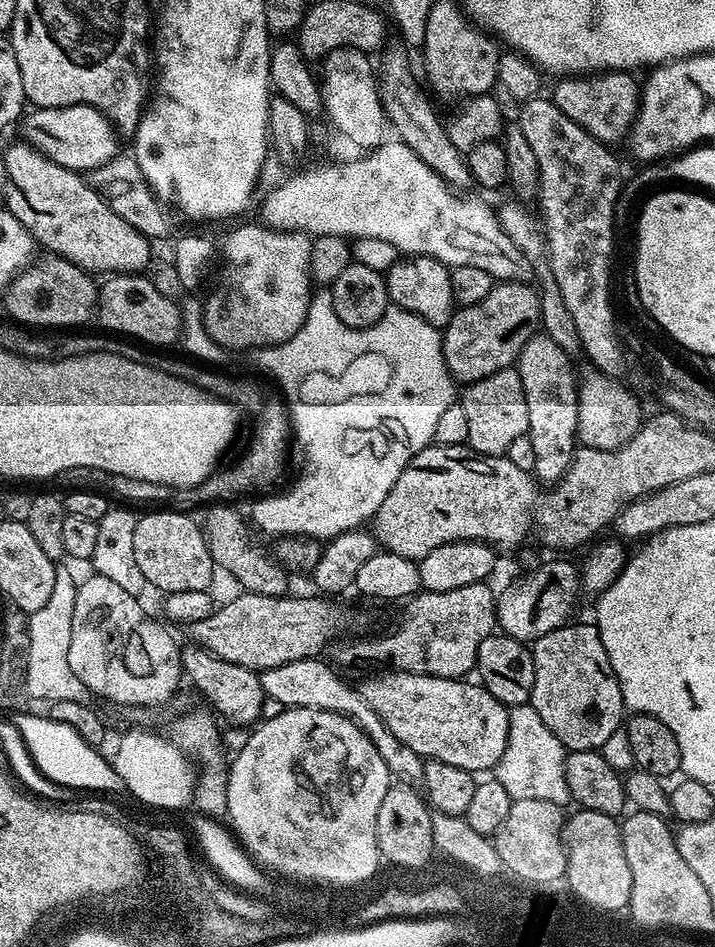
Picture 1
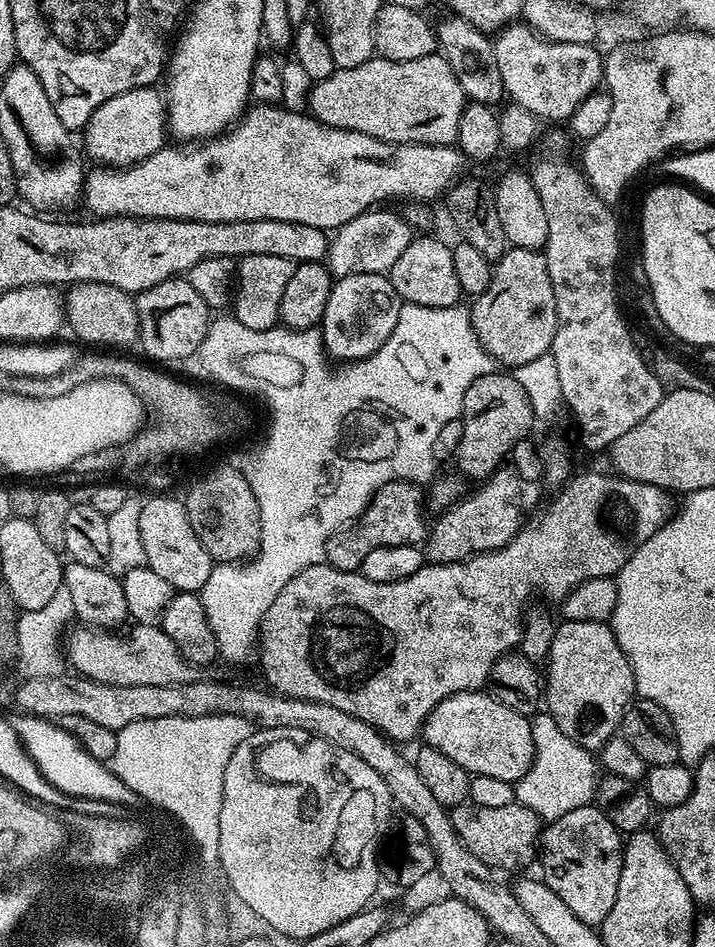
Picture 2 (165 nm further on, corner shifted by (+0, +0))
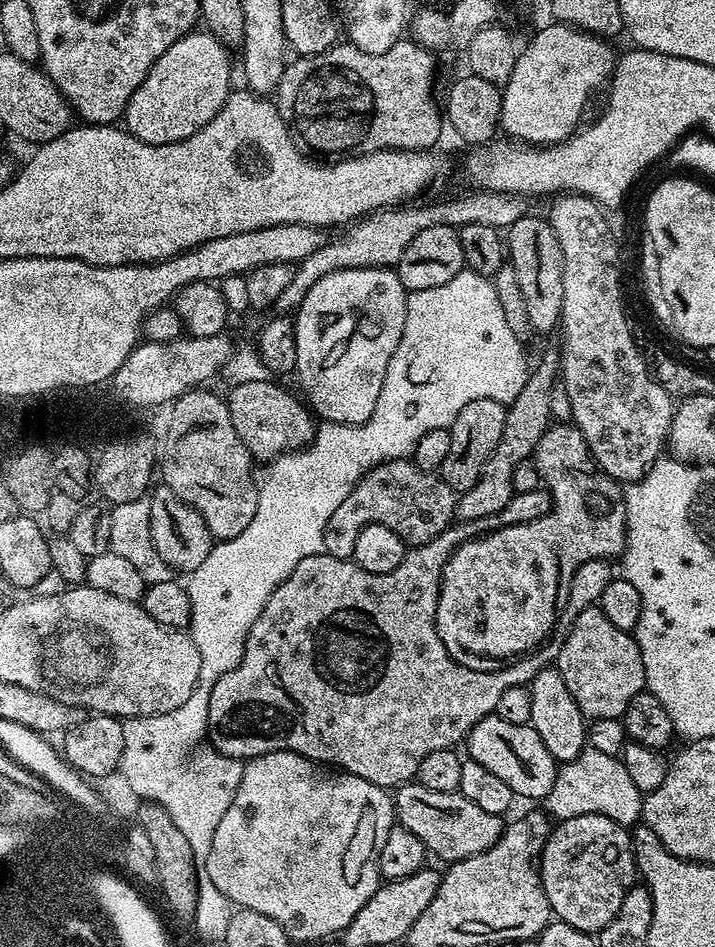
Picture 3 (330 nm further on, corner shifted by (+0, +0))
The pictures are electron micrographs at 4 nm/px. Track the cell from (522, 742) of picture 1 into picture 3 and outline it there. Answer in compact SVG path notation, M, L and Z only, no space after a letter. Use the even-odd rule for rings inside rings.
M585 747L578 758L557 767L554 786L550 786L550 794L544 796L542 808L556 822L578 818L578 814L602 814L614 822L632 826L642 816L642 793L634 786L621 757Z

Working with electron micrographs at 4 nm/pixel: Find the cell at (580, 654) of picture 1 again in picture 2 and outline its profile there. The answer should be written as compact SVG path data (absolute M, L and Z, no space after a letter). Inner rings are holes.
M564 620L550 642L550 654L546 661L546 683L542 696L546 701L546 711L558 722L558 730L566 734L578 746L589 750L599 750L610 737L617 735L624 712L636 696L636 679L632 673L626 654L618 646L618 638L605 622L586 622L585 620Z

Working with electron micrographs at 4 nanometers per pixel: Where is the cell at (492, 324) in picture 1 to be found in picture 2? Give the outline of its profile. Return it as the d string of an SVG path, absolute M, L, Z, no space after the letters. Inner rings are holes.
M509 247L506 253L495 261L490 286L486 286L486 290L481 296L475 297L471 304L470 315L474 334L497 365L514 370L526 362L534 362L534 358L549 355L556 333L556 299L554 286L550 282L548 260L543 251Z

